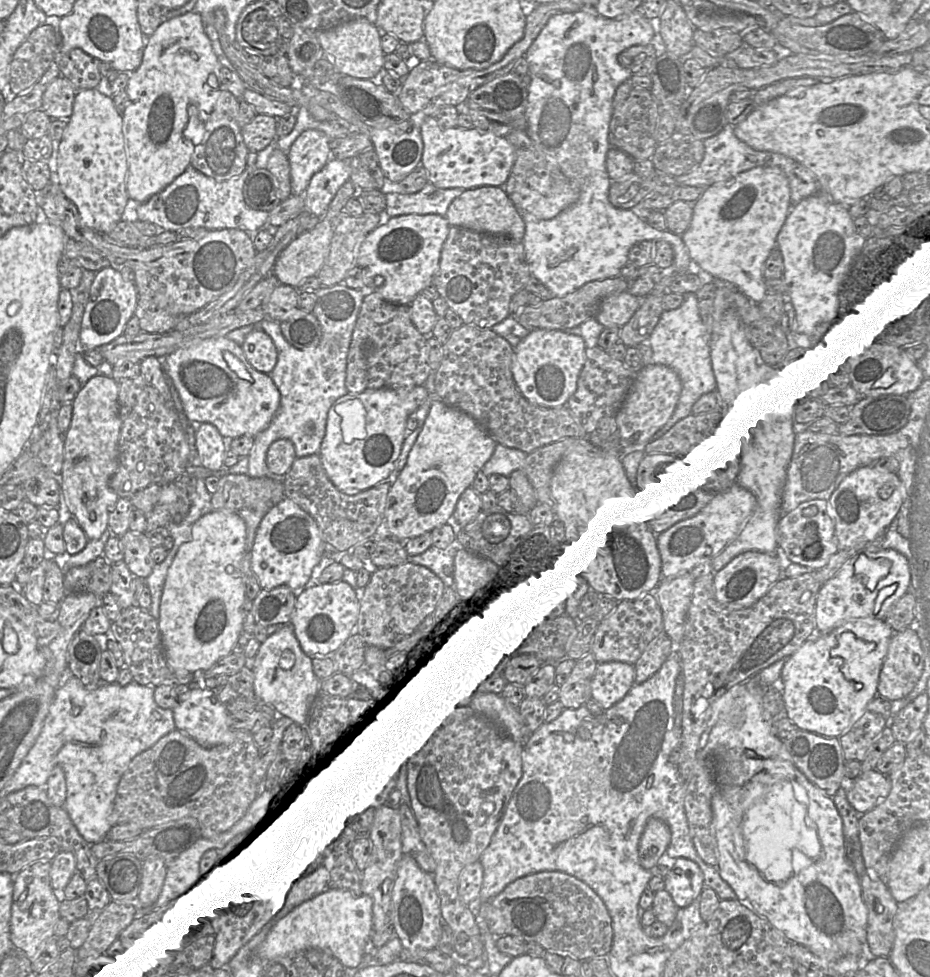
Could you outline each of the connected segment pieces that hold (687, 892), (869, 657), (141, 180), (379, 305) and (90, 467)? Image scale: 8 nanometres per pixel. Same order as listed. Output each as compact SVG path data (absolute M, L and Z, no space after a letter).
M679 857L665 877L664 889L678 908L687 907L699 898L704 888L701 868L687 858Z
M850 619L827 634L814 634L785 660L783 700L788 717L801 729L839 737L878 695L879 675L894 631L883 619Z
M189 11L163 21L155 32L146 39L141 64L136 70L129 74L129 80L126 87L128 103L123 114L124 135L128 151L127 191L129 199L133 199L138 204L146 202L173 182L175 178L181 175L186 168L191 165L195 144L191 139L188 127L198 126L199 118L201 118L204 124L208 120L221 91L221 67L222 65L219 63L212 49L211 42L206 35L205 24L203 23L201 16L195 11Z
M372 292L364 297L352 333L347 356L346 388L351 393L378 389L412 390L424 385L432 371L428 355L428 336L421 334L413 324L410 306L388 302L378 293Z
M96 375L84 385L73 401L73 416L64 435L64 461L62 465L62 493L72 517L76 519L89 540L98 539L108 528L109 514L119 496L110 487L110 480L118 467L118 440L121 418L118 404L119 384L113 377Z

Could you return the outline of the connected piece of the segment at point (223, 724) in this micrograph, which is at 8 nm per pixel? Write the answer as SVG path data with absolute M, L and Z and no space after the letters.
M193 686L182 694L179 704L173 709L175 726L204 747L231 744L235 728L226 707L218 700L213 690Z

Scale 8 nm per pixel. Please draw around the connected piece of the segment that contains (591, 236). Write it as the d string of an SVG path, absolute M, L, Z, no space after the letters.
M637 10L615 19L585 11L560 13L549 19L524 56L531 77L526 132L538 151L554 158L567 177L577 180L579 190L577 201L553 219L538 219L531 213L520 212L525 223L523 244L532 277L542 282L556 297L568 295L591 281L620 276L622 268L629 263L630 249L644 240L668 242L674 251L673 270L677 273L689 273L695 266L681 235L669 230L656 230L631 209L616 208L609 201L612 181L607 173L606 157L610 149L613 99L618 86L632 77L631 68L622 66L618 57L632 46L649 45L655 32L656 23Z

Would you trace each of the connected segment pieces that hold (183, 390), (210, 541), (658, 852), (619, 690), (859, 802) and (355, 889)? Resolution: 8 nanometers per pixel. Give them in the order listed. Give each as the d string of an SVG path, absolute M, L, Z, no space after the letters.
M227 337L194 342L159 359L163 360L163 371L176 388L188 419L195 424L211 423L227 440L243 435L255 437L270 425L280 406L280 392L270 375L253 368L242 346Z
M212 510L193 523L190 540L178 549L166 576L159 617L164 652L175 683L189 685L204 677L203 673L228 655L237 643L243 631L245 585L242 559L246 553L245 544L246 524L243 518L235 512Z
M655 817L648 819L640 836L638 859L642 868L652 869L666 852L671 841L668 825Z
M610 661L597 663L590 683L591 700L596 702L602 711L610 709L622 700L634 685L634 675L634 666L625 662Z
M878 769L862 772L853 780L846 779L844 775L842 786L850 804L859 815L873 809L891 790L888 776L883 775Z
M331 846L329 850L323 849L323 862L329 872L328 886L337 889L343 889L351 892L355 896L360 896L360 872L354 863L351 853L338 853L336 858L333 858Z

